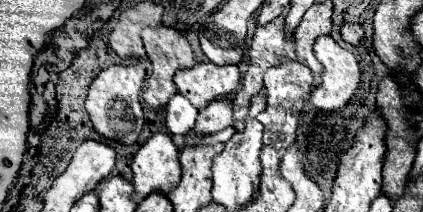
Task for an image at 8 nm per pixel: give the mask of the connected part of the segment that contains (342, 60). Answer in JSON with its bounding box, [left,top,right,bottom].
[310,36,360,110]

